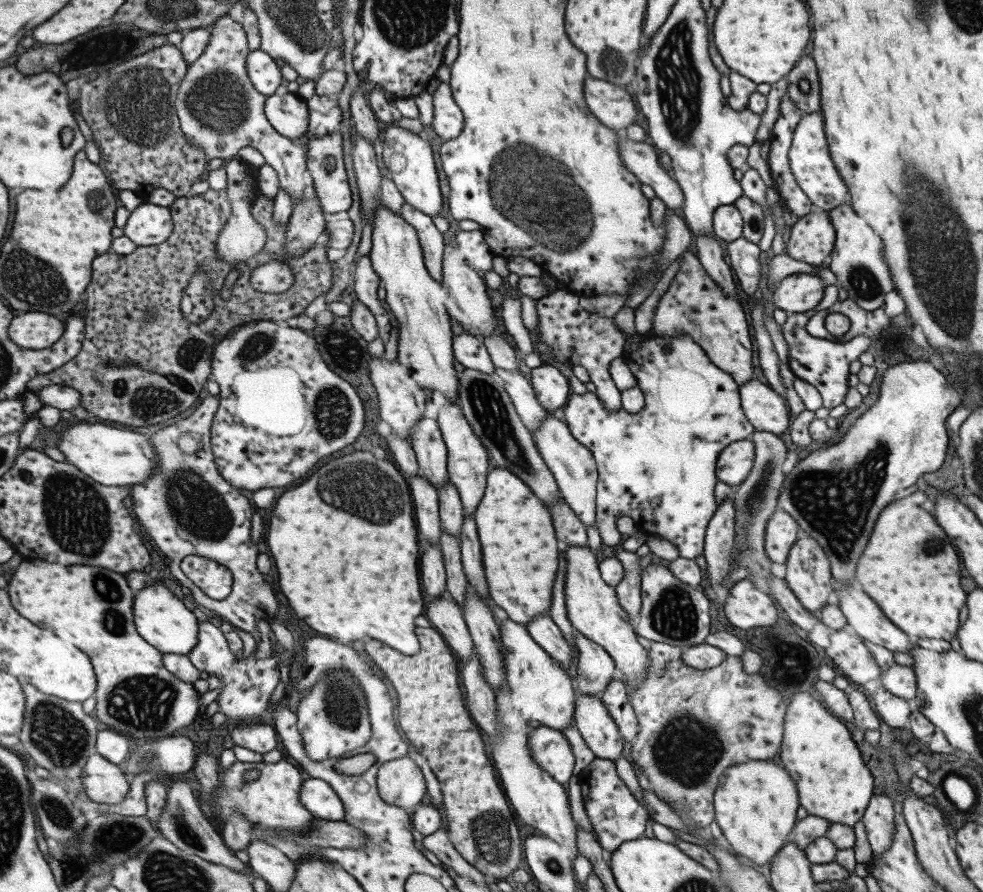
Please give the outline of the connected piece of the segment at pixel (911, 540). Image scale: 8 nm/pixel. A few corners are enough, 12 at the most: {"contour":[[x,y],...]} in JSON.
{"contour":[[908,497],[879,514],[856,582],[910,638],[950,641],[961,560]]}

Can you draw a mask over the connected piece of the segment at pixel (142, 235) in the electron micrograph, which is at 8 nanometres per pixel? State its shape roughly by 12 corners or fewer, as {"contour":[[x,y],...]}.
{"contour":[[142,203],[123,232],[137,247],[172,234],[169,208]]}

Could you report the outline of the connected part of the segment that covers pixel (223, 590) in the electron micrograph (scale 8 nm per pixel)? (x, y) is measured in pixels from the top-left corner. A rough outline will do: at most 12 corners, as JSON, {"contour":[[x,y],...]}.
{"contour":[[196,554],[181,569],[210,598],[224,600],[233,574]]}

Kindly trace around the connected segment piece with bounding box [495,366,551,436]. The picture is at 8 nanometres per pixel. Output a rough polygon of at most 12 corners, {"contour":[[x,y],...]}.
{"contour":[[496,366],[521,421],[533,436],[551,413],[530,381]]}

